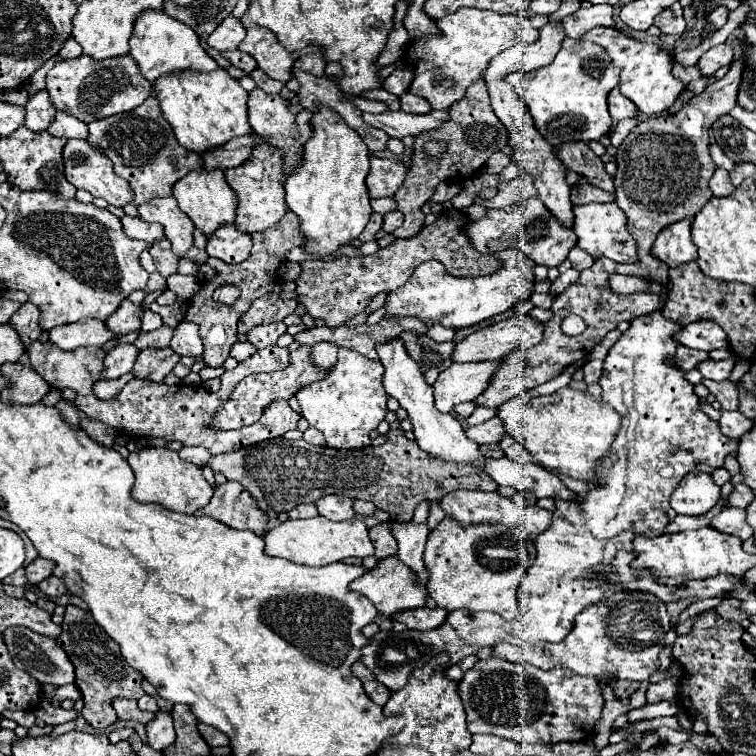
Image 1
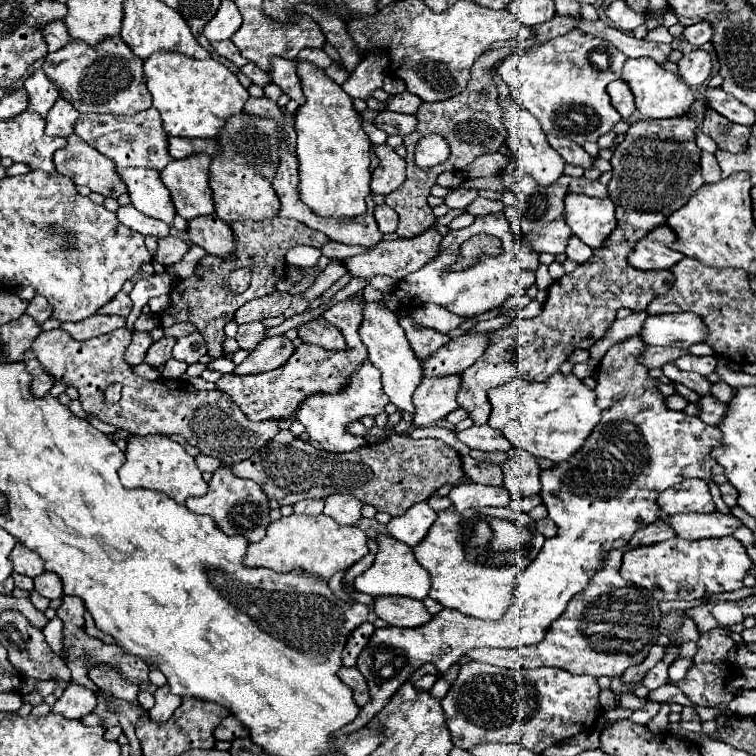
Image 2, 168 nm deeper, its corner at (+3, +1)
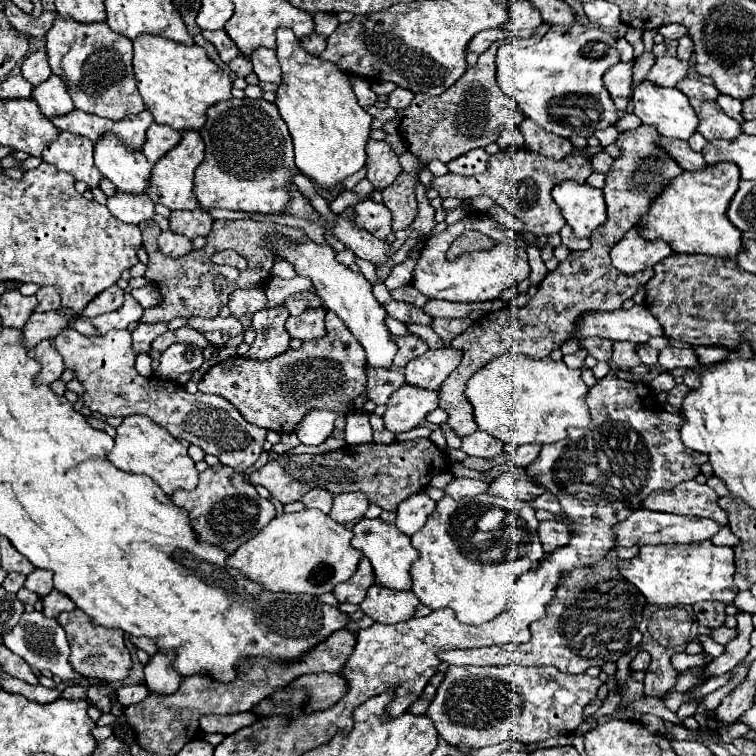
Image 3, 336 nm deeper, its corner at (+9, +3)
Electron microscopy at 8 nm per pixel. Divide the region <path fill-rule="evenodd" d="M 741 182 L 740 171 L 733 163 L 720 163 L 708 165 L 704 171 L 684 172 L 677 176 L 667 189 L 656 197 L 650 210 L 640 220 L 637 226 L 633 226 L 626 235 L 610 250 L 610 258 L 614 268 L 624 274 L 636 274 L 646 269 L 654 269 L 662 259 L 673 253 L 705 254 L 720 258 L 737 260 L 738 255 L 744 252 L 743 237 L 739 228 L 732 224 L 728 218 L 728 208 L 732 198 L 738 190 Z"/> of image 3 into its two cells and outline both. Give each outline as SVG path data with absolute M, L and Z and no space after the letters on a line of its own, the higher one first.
M733 163L708 165L704 171L684 172L656 197L650 210L637 225L643 238L662 240L673 253L705 254L737 260L744 252L739 228L728 218L728 208L741 182L740 171Z
M633 226L610 250L614 268L624 274L636 274L646 269L654 269L662 259L673 254L672 248L662 240L643 238L641 229Z

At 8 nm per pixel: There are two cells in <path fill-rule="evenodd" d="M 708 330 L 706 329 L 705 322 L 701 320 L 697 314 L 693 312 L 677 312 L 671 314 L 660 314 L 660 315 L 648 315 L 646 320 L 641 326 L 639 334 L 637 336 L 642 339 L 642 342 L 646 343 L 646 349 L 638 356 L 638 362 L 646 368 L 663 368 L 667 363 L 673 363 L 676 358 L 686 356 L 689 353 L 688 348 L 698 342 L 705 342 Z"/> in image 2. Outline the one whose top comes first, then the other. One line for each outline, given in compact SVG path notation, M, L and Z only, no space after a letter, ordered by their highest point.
M687 311L648 315L637 336L646 345L688 349L698 342L704 343L707 333L705 322Z
M647 345L638 356L638 362L649 369L663 368L667 363L673 363L676 358L686 356L688 353L688 349L678 349L675 346Z

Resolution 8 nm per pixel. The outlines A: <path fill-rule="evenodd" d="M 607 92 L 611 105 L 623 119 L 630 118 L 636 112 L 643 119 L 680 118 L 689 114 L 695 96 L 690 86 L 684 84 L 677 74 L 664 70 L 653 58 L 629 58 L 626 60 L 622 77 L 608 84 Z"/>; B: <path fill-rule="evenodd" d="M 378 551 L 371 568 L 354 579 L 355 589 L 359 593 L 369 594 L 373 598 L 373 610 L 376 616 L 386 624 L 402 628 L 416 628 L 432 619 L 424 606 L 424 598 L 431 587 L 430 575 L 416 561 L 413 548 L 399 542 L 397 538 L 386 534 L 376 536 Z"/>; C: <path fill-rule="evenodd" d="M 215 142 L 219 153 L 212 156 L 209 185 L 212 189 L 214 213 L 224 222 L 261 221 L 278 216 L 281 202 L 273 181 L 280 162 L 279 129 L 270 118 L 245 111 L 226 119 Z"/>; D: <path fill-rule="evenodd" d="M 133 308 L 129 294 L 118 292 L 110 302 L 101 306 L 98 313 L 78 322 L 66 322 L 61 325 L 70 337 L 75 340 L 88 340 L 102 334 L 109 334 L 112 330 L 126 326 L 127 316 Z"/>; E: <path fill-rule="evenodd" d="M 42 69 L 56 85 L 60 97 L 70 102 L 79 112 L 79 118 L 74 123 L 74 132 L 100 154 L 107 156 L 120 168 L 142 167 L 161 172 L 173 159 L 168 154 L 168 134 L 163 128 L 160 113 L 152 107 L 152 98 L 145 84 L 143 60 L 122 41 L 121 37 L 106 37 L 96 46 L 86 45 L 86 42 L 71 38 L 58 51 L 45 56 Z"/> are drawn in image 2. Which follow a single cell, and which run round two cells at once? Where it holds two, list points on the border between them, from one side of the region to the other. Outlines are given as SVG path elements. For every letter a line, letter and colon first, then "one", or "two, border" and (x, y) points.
A: two, border (621, 79), (629, 86), (637, 111)
B: two, border (373, 599), (377, 596), (407, 596), (421, 600)
C: one
D: two, border (98, 313), (116, 314), (125, 317)
E: two, border (151, 107), (137, 111), (132, 115), (110, 114), (106, 112), (79, 113)

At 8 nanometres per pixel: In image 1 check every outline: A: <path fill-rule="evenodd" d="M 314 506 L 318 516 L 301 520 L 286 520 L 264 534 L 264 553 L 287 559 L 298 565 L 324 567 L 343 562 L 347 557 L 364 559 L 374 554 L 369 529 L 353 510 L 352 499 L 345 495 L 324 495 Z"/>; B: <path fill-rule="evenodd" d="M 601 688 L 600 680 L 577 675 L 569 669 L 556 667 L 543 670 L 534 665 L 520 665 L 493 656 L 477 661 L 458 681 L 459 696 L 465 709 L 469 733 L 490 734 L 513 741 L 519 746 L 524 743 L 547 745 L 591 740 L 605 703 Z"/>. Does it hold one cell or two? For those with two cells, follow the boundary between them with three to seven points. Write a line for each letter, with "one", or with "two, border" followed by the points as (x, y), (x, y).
A: two, border (318, 515), (320, 514), (331, 520), (343, 520), (356, 516)
B: one

